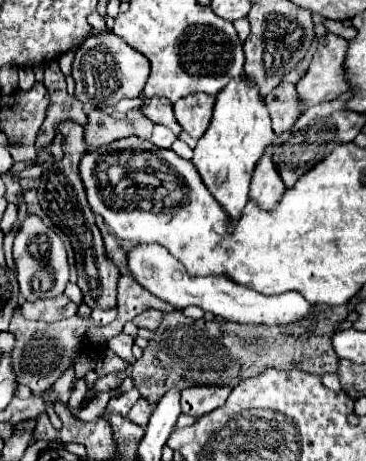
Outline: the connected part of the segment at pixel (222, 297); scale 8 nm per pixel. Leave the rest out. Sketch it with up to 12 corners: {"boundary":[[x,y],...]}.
{"boundary":[[159,243],[133,245],[127,271],[177,309],[237,323],[295,323],[295,291],[267,297],[215,275],[191,277]]}

